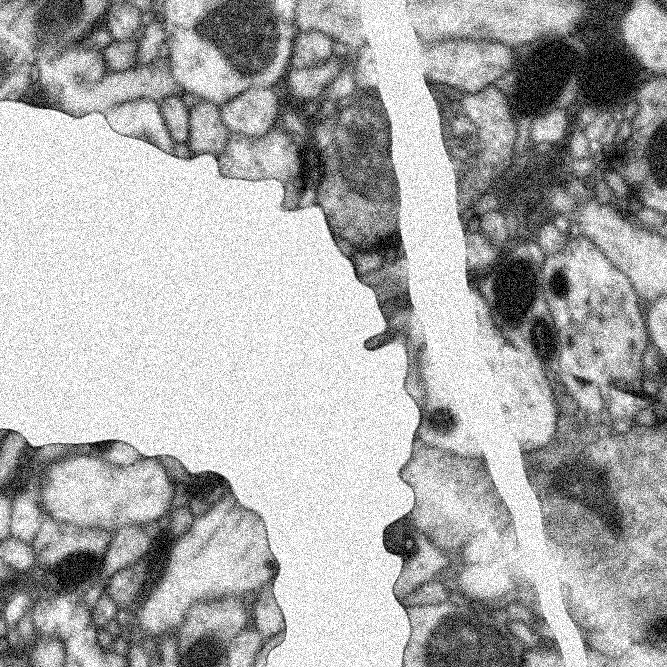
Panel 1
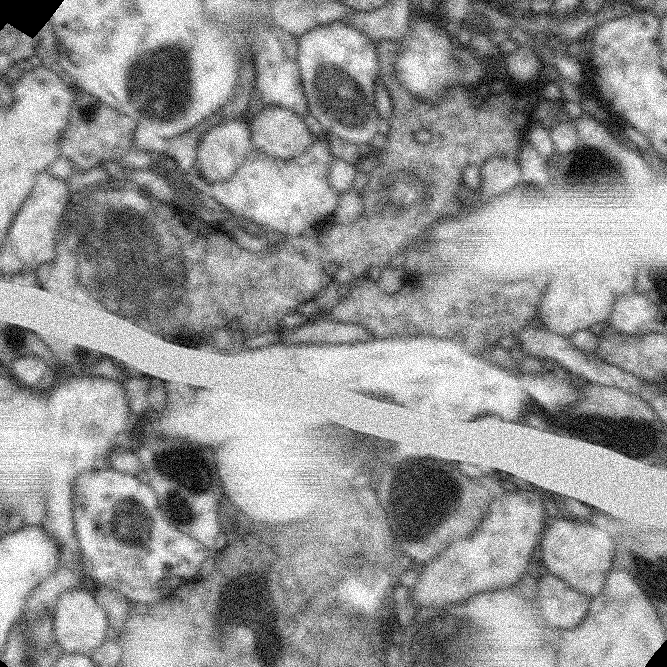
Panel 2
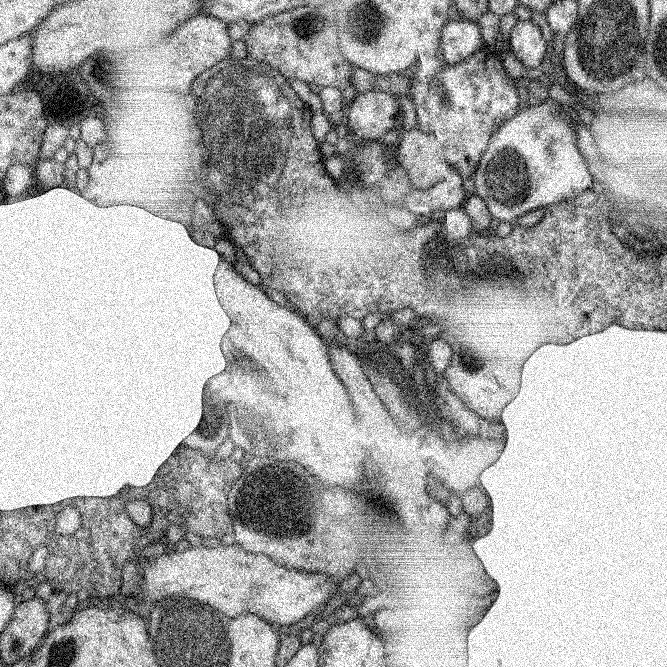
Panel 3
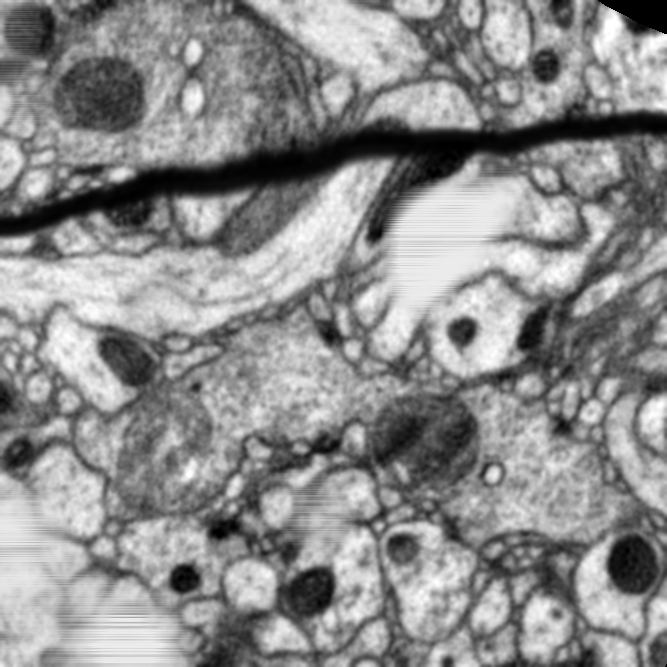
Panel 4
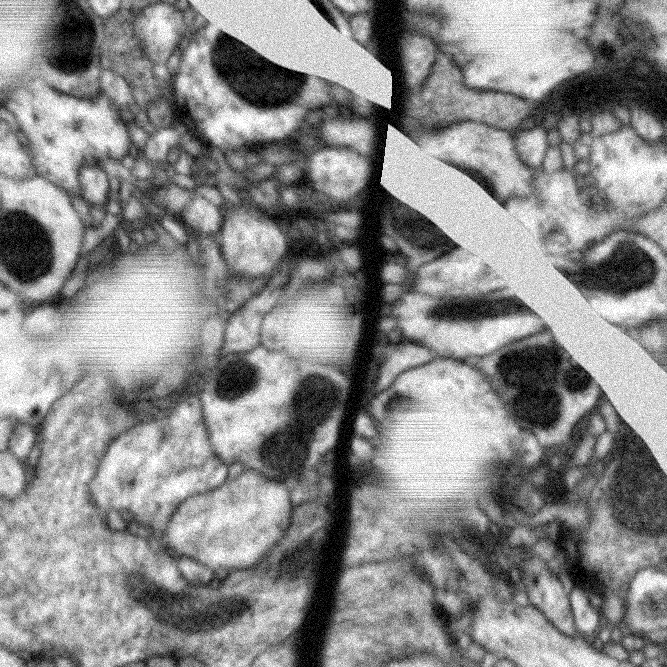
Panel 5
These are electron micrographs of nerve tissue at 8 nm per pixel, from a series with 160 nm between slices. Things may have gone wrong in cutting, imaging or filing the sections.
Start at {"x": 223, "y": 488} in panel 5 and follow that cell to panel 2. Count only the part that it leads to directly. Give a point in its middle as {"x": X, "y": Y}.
{"x": 584, "y": 288}

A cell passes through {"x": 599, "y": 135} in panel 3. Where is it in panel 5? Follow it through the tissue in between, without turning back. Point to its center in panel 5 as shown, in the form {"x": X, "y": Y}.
{"x": 93, "y": 182}

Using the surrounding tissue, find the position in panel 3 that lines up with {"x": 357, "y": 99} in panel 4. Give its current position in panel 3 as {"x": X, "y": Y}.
{"x": 230, "y": 539}

